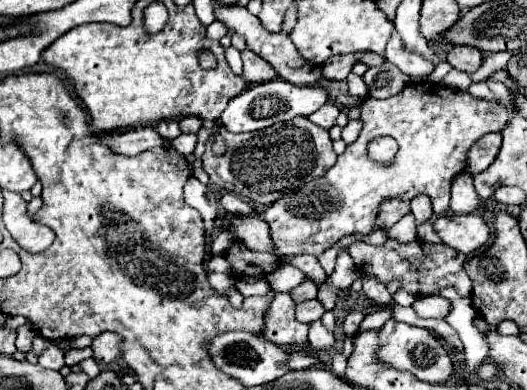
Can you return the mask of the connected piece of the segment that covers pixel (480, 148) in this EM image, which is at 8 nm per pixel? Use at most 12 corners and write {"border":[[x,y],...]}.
{"border":[[486,133],[468,151],[468,171],[484,171],[496,159],[500,133]]}

